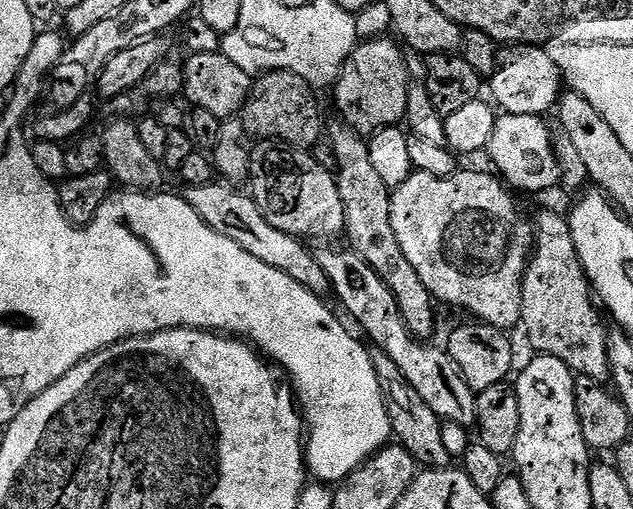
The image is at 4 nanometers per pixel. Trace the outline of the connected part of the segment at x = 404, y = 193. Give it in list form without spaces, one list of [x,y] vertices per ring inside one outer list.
[[[465,170],[440,178],[439,176],[427,176],[427,172],[414,172],[410,174],[403,184],[399,184],[391,194],[393,199],[393,227],[395,234],[399,236],[399,244],[403,248],[403,254],[411,264],[415,264],[415,272],[419,272],[419,278],[428,288],[434,299],[447,302],[451,306],[462,306],[465,310],[470,310],[474,319],[486,322],[488,326],[497,326],[506,332],[512,331],[513,325],[521,322],[521,295],[525,285],[525,271],[529,268],[531,255],[535,250],[535,226],[525,219],[525,214],[521,211],[521,206],[516,202],[514,191],[500,177],[492,173],[480,174],[477,170]]]

